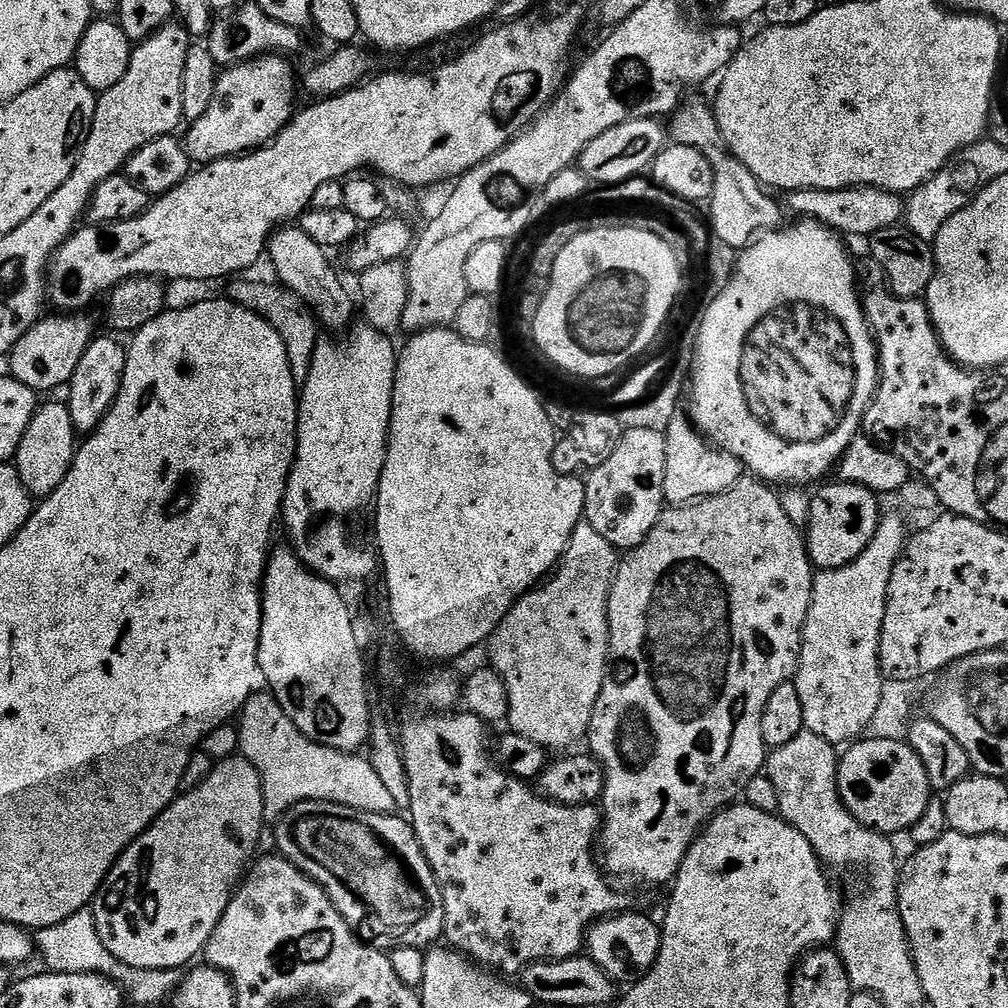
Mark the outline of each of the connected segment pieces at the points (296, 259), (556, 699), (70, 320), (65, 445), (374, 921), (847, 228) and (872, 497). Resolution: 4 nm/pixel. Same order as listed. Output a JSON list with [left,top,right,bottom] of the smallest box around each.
[[266,226,357,328],[487,522,618,750],[6,314,94,394],[14,403,78,498],[274,800,444,950],[786,188,906,238],[806,483,882,570]]

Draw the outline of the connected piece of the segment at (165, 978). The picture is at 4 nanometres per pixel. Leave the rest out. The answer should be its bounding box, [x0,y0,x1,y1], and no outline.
[34,907,184,1004]

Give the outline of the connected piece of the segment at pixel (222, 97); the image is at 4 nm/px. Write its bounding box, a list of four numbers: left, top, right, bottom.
[186,54,298,165]

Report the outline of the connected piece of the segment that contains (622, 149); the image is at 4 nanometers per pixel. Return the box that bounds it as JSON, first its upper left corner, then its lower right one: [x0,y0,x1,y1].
[578,119,666,186]

